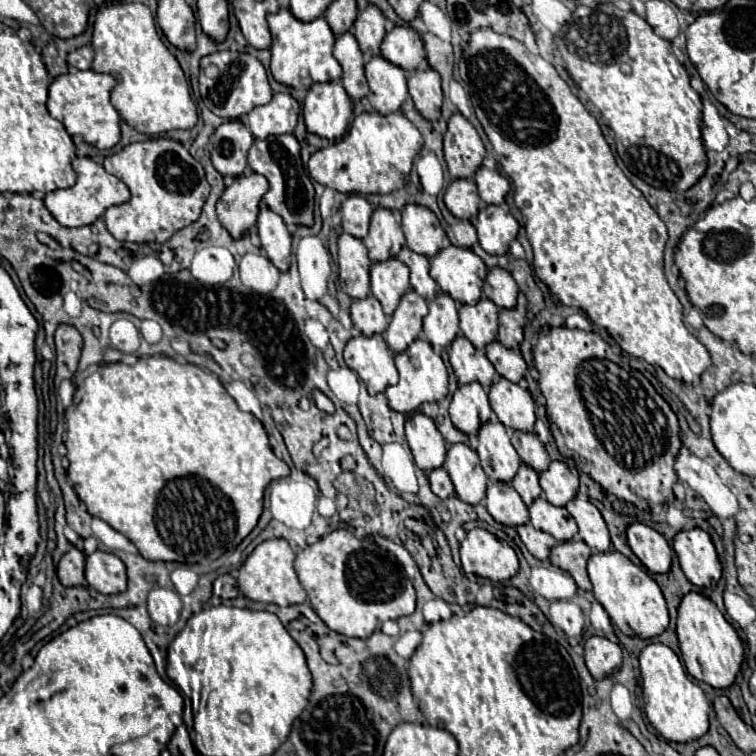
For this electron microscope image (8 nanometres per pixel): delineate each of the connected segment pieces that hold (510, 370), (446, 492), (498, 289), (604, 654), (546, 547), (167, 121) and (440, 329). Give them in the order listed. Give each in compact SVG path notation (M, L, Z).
M493 340L489 346L485 346L485 352L487 352L487 358L495 366L499 376L503 376L511 382L519 382L523 378L527 364L525 364L519 350L509 350L499 340Z
M437 468L437 470L431 470L429 474L429 482L431 482L431 490L439 496L439 498L447 498L447 496L453 496L455 490L453 490L453 482L447 474L445 468Z
M501 266L489 268L483 296L493 300L501 308L513 308L517 302L517 292L517 282L513 282L513 276L507 270L501 270Z
M591 636L585 642L585 662L593 678L601 680L621 666L621 646L605 636Z
M531 524L517 526L517 532L519 532L523 544L527 546L527 550L539 560L547 560L551 548L557 544L557 540L551 534L545 534L543 530L535 530Z
M145 4L101 6L95 18L95 26L93 26L91 46L95 50L93 70L111 74L117 80L117 86L111 92L111 104L131 128L135 128L137 132L145 136L157 136L171 130L191 130L197 124L197 108L191 100L189 84L181 70L181 64L177 62L175 54L171 54L167 46L163 44L155 28L155 18Z
M439 292L433 300L429 300L429 314L423 320L423 332L433 348L449 346L459 334L457 302L449 294Z

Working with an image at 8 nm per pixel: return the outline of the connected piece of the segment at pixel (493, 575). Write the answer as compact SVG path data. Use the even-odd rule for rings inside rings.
M473 528L461 542L461 564L465 574L477 574L495 582L509 580L519 570L515 550L485 528Z

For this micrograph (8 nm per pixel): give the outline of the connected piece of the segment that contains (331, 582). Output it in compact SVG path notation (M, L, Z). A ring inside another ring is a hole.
M345 528L333 530L331 534L323 536L319 542L301 550L295 558L295 570L301 586L305 588L311 600L311 608L331 630L343 636L369 638L385 620L395 620L415 612L415 588L401 570L401 566L393 566L393 578L391 578L391 562L379 554L375 544L367 540L359 540L351 530Z

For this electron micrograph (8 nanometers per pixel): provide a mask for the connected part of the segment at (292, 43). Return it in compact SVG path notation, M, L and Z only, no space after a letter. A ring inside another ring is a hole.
M279 8L279 12L269 14L267 22L269 22L271 34L273 34L271 72L277 82L293 86L293 88L303 88L303 78L307 74L309 74L311 82L329 82L329 80L341 78L341 64L333 58L335 34L331 32L331 28L323 16L311 20L311 22L303 22L303 20L295 18L289 8Z

